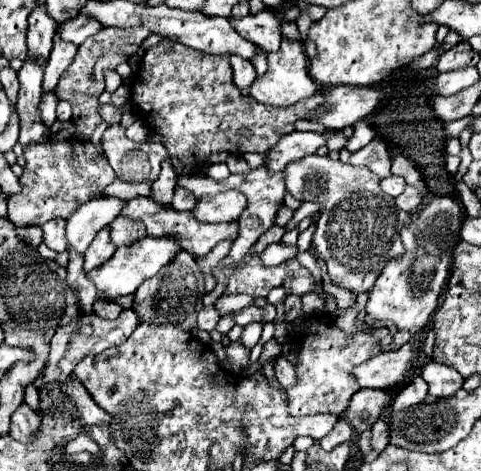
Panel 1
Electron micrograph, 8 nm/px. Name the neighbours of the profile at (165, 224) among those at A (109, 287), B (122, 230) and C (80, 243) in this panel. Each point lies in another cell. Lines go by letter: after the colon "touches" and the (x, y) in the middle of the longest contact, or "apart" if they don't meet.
A: touches (167, 235)
B: touches (135, 222)
C: touches (121, 207)

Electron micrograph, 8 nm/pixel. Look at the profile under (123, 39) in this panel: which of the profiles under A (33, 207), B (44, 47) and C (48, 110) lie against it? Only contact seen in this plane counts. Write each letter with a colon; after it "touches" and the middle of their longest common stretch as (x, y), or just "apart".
A: touches (81, 138)
B: apart
C: touches (56, 95)

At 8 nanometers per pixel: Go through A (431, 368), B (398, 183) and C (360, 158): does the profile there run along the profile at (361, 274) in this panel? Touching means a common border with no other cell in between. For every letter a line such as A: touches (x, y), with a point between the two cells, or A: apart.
A: apart
B: touches (385, 191)
C: touches (366, 167)

